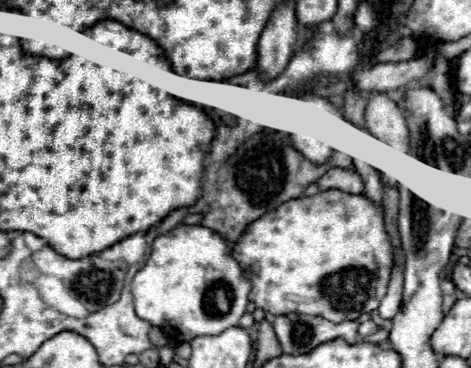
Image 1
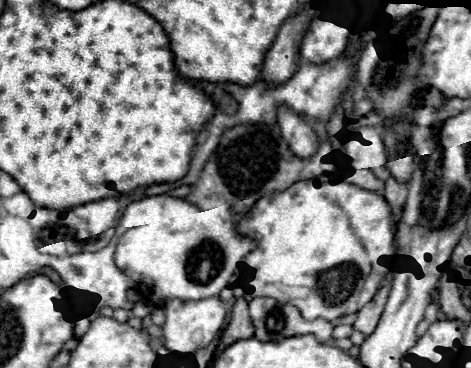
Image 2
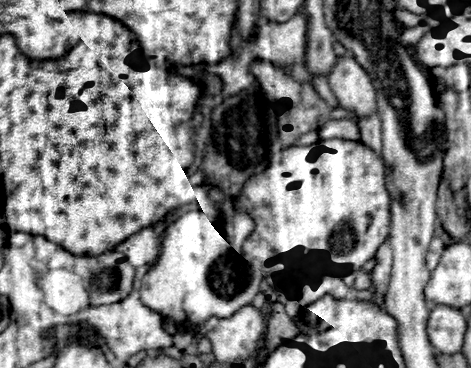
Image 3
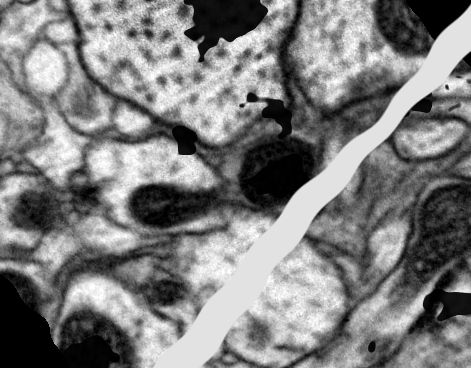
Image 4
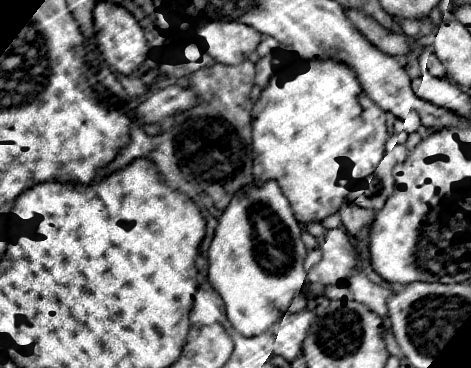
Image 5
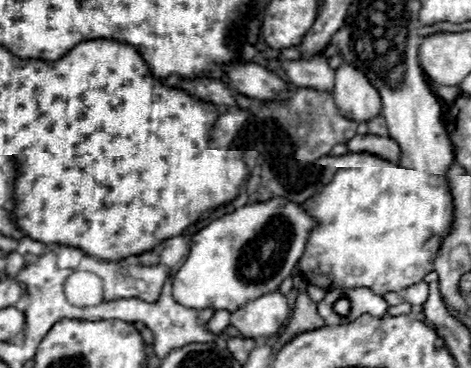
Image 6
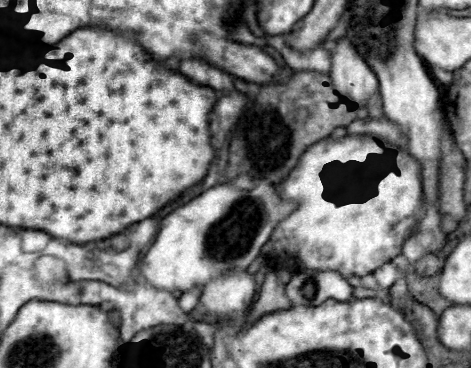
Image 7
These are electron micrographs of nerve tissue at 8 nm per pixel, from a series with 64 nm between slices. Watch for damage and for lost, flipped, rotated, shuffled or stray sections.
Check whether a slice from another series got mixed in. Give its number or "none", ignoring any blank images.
none

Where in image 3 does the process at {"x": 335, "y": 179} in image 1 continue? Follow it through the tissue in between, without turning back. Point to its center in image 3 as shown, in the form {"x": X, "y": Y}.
{"x": 344, "y": 129}

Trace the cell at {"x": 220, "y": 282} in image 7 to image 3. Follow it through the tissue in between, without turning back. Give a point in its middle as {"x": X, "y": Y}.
{"x": 234, "y": 339}

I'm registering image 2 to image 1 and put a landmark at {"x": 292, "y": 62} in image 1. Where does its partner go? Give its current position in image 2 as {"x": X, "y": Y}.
{"x": 287, "y": 89}

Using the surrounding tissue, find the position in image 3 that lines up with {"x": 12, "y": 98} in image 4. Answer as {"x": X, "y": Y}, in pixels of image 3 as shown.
{"x": 66, "y": 334}

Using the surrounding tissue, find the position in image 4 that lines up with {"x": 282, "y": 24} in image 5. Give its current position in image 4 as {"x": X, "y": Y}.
{"x": 388, "y": 296}

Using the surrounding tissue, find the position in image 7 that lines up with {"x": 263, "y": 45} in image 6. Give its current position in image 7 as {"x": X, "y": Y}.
{"x": 262, "y": 31}

